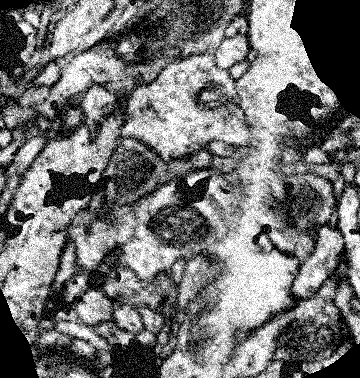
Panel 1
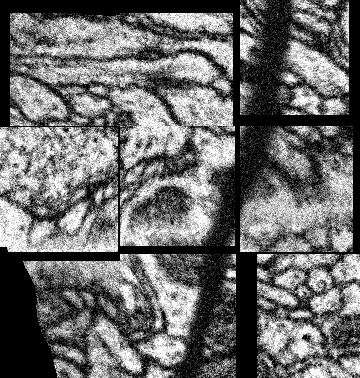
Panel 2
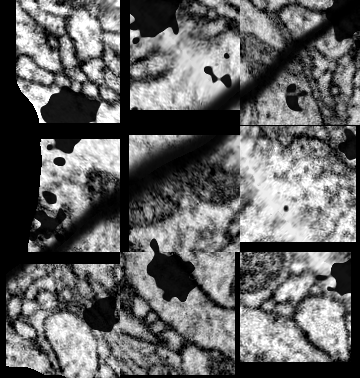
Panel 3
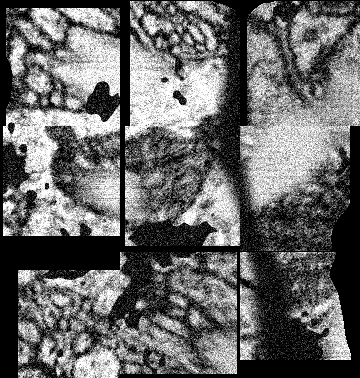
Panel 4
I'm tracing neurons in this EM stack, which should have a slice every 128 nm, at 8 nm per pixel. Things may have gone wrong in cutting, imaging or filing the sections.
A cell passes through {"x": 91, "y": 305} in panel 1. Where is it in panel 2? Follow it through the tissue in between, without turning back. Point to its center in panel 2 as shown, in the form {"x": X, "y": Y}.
{"x": 349, "y": 268}

